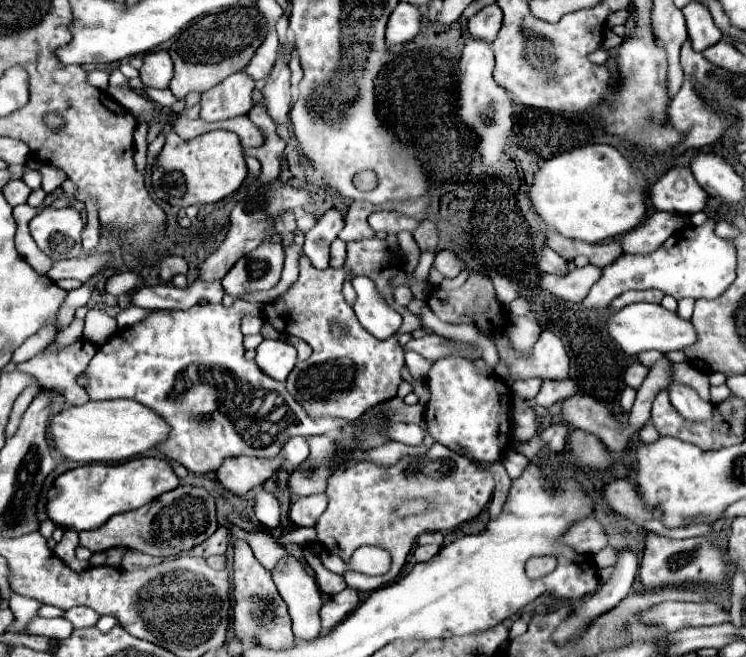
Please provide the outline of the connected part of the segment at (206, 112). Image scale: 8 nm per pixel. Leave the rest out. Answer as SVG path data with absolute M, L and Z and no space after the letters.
M234 73L218 87L202 93L200 117L206 121L222 121L228 117L246 115L252 107L254 81L246 79L246 73Z

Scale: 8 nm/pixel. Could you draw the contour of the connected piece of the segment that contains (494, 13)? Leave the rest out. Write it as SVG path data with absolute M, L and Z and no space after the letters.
M488 5L468 19L468 31L474 39L492 43L502 27L502 11L498 5Z

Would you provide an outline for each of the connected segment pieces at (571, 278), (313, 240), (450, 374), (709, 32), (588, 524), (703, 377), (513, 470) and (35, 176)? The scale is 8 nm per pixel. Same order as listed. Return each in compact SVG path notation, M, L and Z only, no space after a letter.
M586 265L582 269L574 269L570 271L566 277L556 277L556 275L546 275L542 273L542 281L540 287L544 291L550 291L566 301L572 303L582 303L586 293L590 291L590 287L602 277L602 269L598 269L596 265Z
M328 209L316 223L316 227L312 227L306 233L306 241L304 241L304 255L310 259L310 263L316 269L326 269L328 267L328 259L330 259L330 243L338 237L338 233L344 227L344 217L338 209Z
M436 361L432 373L426 375L430 401L424 411L424 421L436 443L466 455L478 463L494 463L500 459L508 435L508 419L504 403L510 399L510 389L492 375L480 375L470 361Z
M692 1L682 9L682 13L686 19L686 27L688 27L688 39L694 51L702 53L704 49L716 45L722 39L720 29L714 25L712 15L704 5Z
M588 517L572 525L570 531L562 535L562 543L570 545L578 553L594 555L606 547L606 535L604 535L602 525L594 517Z
M674 363L672 365L672 381L680 381L680 383L692 387L702 399L710 401L708 375L698 371L694 365L690 365L690 363Z
M506 453L502 457L502 461L504 461L504 467L506 467L510 479L518 479L522 475L522 471L526 469L526 465L528 465L528 459L520 453Z
M24 167L22 181L24 181L30 189L38 189L38 187L40 187L40 173L34 171L34 169L30 169L30 167Z

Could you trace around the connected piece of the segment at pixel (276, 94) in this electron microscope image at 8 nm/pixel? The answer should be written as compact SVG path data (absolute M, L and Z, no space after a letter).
M278 59L274 71L266 79L266 87L262 89L264 95L264 109L272 117L276 125L290 123L290 69L288 65Z

